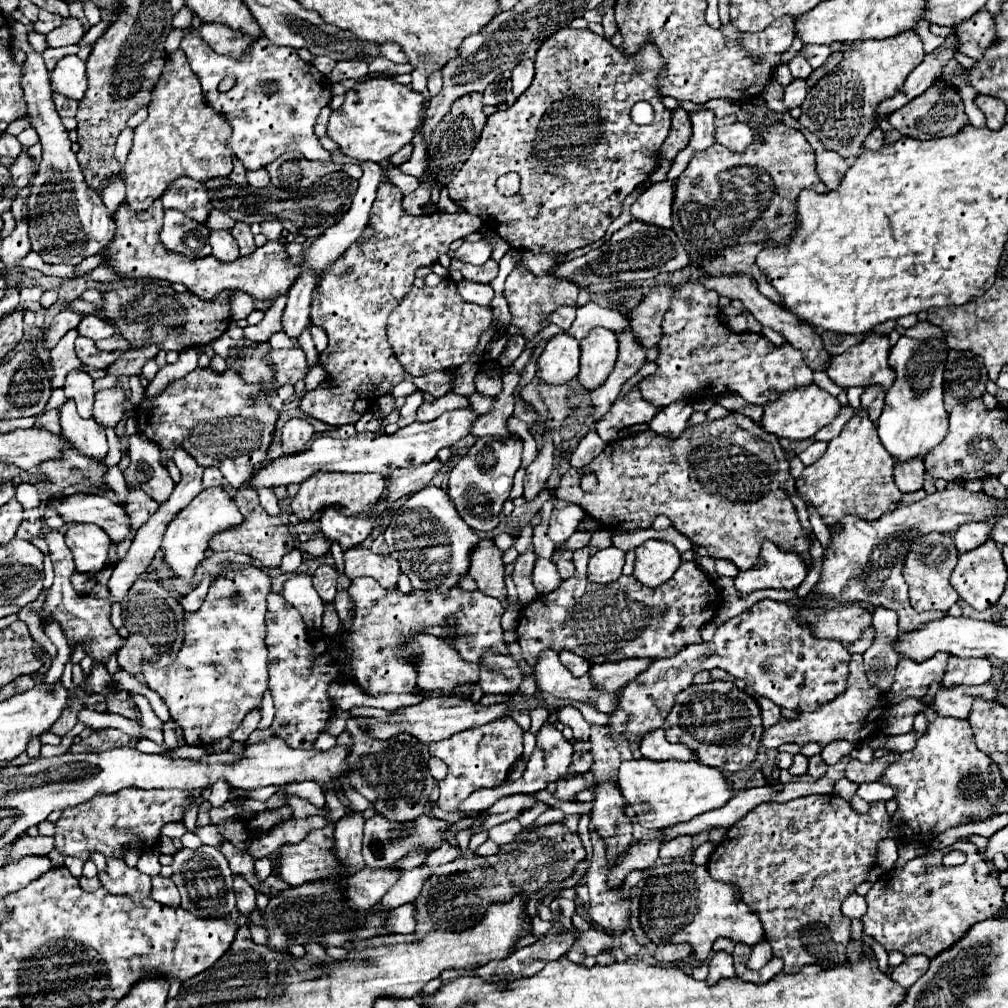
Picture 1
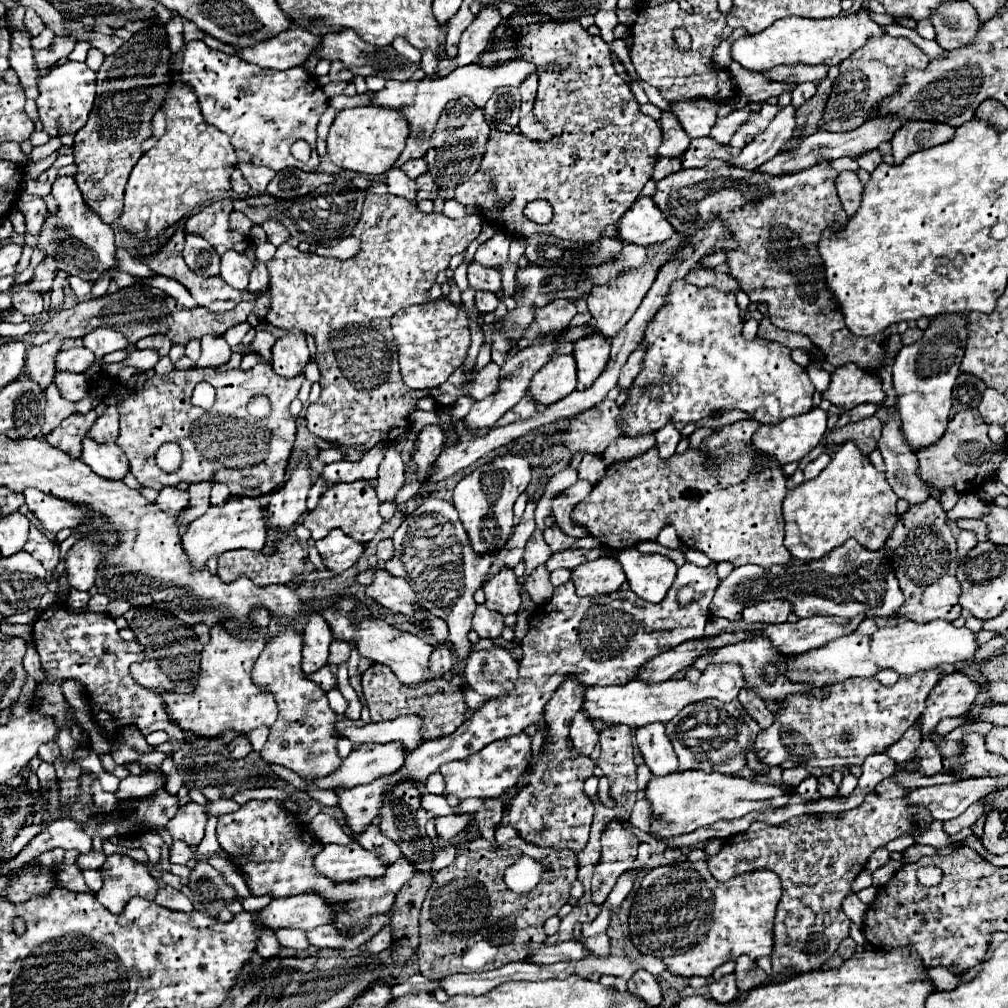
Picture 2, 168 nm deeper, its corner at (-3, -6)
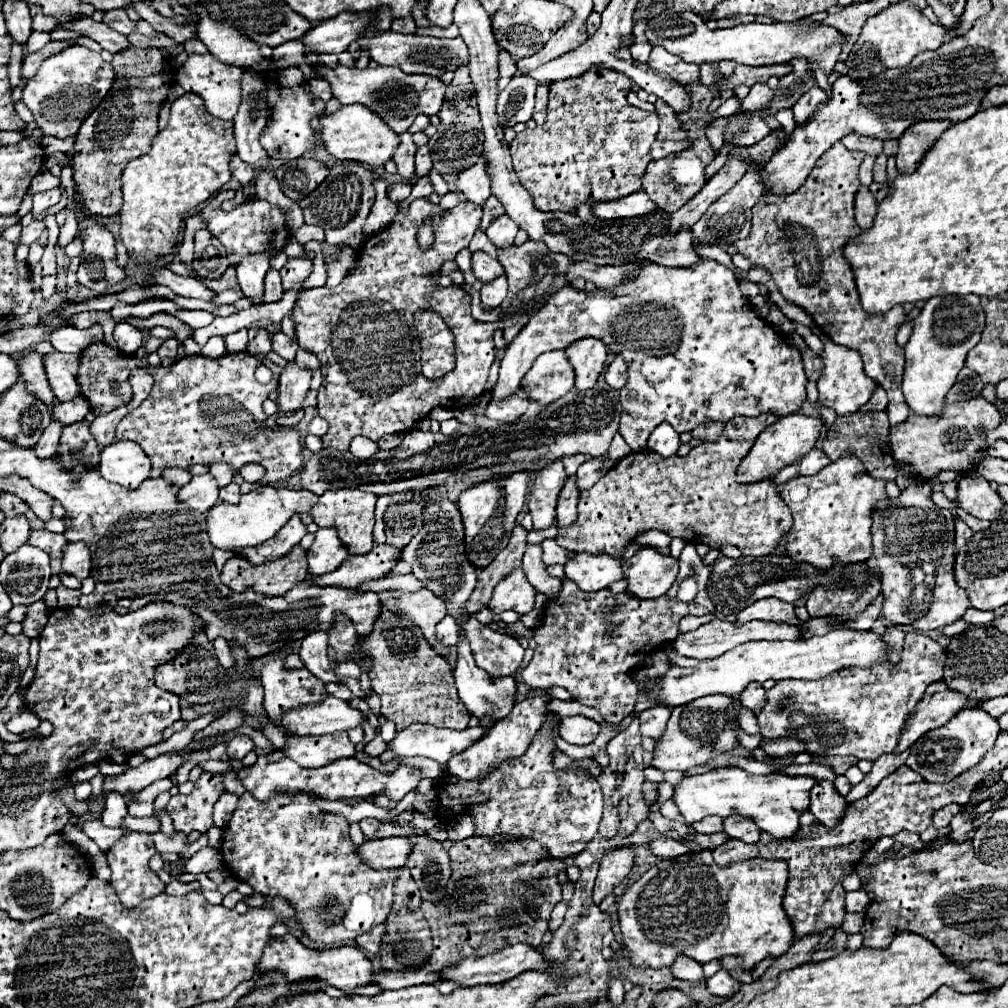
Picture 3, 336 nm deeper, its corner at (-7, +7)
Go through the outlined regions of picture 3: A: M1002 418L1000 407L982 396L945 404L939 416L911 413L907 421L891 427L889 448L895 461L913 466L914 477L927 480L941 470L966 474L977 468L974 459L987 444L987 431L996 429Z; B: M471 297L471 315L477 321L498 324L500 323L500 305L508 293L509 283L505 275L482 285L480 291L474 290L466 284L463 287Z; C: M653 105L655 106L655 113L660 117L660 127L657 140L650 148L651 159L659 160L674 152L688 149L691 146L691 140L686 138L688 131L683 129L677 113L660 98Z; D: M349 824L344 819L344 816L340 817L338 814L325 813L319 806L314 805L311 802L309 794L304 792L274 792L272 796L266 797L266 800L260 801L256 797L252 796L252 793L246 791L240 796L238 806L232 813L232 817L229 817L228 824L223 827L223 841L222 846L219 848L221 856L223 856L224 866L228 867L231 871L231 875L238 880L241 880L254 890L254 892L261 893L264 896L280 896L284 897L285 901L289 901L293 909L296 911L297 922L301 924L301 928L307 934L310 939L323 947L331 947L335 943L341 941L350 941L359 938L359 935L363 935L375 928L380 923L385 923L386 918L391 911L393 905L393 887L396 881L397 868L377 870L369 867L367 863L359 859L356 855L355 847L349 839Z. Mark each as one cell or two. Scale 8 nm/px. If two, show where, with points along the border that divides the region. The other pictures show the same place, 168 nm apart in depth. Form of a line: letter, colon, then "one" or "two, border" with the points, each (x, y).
A: one
B: two, border (479, 291), (481, 304), (485, 308), (491, 309), (497, 305), (499, 306)
C: two, border (686, 139), (671, 139), (657, 140)
D: one

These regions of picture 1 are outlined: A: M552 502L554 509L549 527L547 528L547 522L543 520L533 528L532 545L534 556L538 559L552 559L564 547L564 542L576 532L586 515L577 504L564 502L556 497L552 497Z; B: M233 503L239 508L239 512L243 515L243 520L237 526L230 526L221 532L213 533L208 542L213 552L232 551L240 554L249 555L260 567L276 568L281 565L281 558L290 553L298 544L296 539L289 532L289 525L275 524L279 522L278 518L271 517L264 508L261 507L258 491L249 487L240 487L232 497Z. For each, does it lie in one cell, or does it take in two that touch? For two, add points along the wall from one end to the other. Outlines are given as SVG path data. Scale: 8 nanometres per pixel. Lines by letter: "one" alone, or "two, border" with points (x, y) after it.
A: two, border (547, 528), (545, 534), (558, 550)
B: one

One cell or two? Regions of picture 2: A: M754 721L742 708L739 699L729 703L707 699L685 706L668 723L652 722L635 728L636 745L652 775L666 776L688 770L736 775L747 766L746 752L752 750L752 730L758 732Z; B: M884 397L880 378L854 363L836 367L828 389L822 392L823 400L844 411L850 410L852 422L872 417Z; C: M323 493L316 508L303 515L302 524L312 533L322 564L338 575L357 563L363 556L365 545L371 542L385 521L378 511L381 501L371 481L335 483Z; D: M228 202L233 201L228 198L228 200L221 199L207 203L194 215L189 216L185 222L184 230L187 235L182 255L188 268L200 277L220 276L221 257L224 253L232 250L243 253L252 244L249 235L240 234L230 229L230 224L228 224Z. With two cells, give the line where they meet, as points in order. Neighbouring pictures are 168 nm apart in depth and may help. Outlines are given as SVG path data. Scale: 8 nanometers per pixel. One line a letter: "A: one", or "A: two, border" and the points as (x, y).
A: two, border (665, 723), (664, 731), (677, 757), (678, 770)
B: two, border (877, 405), (865, 402), (854, 406), (850, 410)
C: two, border (315, 541), (332, 529), (338, 528), (351, 539), (364, 545)
D: two, border (187, 234), (200, 235), (221, 256)

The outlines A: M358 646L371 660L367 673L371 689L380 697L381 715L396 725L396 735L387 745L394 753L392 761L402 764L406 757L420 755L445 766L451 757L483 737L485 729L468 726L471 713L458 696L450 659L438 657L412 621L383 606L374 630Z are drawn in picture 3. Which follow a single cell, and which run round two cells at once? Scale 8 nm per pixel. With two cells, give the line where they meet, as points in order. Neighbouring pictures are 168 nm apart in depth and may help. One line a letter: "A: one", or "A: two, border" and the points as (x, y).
A: two, border (468, 727), (454, 729), (413, 722), (397, 731)

